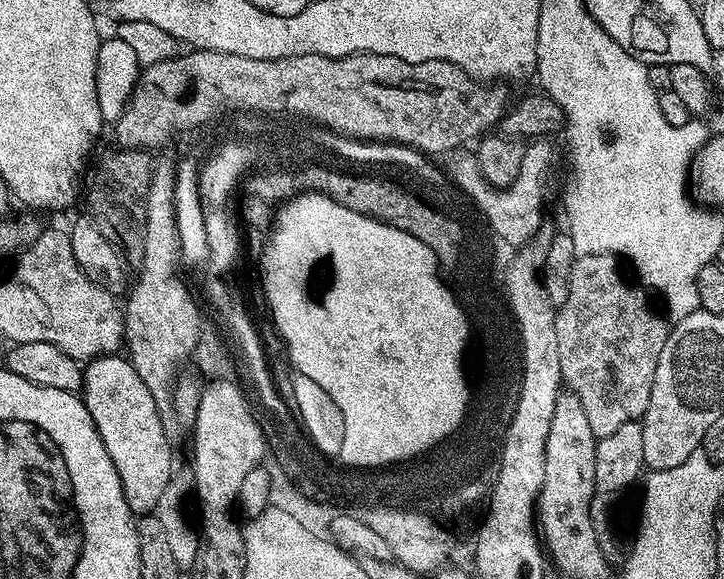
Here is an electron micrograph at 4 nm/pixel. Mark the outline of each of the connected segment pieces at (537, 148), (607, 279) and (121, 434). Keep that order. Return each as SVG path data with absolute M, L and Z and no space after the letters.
M540 138L527 145L527 152L522 158L521 173L509 188L494 188L479 174L469 175L469 195L479 208L479 212L486 219L491 231L497 232L508 244L519 246L525 244L535 236L540 225L545 223L544 216L544 175L552 168L556 156L547 144L547 139Z
M606 252L579 257L571 268L566 302L559 305L556 314L563 383L582 402L597 438L614 434L618 426L643 417L650 406L654 370L658 370L658 358L670 331L669 321L652 309L649 293L639 283L631 284L620 264Z
M123 355L99 356L97 360L87 361L84 368L82 399L106 446L106 454L110 454L110 458L114 462L114 470L118 470L118 478L124 487L124 497L130 510L134 514L155 513L158 498L162 498L162 490L166 490L166 486L174 475L174 467L172 468L173 445L164 432L156 400L150 394L150 390L146 390L146 382L142 382L142 378L138 378L138 370L134 370L132 361Z

